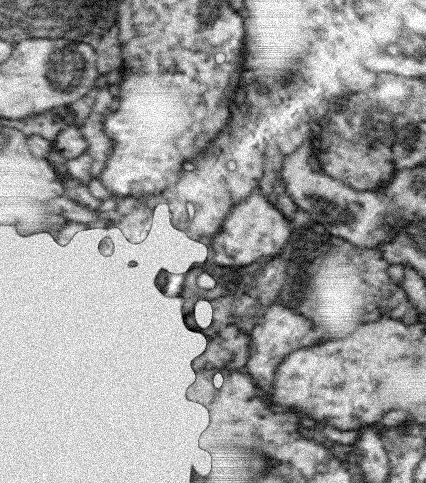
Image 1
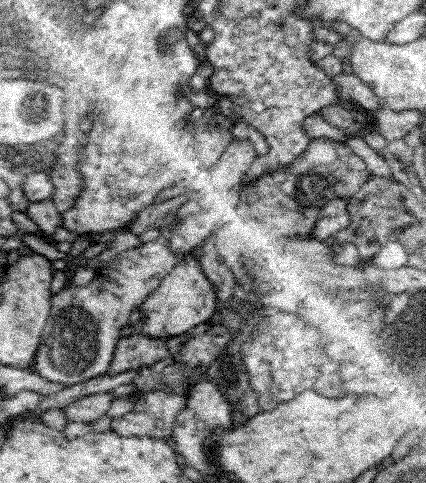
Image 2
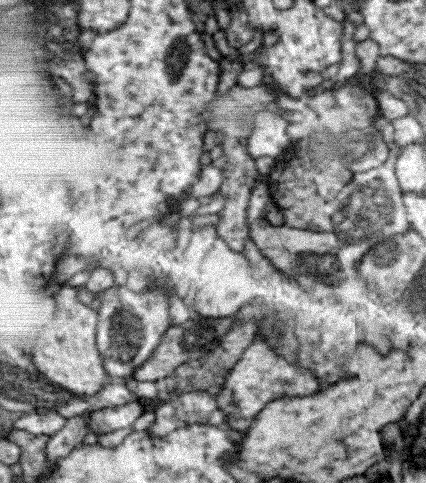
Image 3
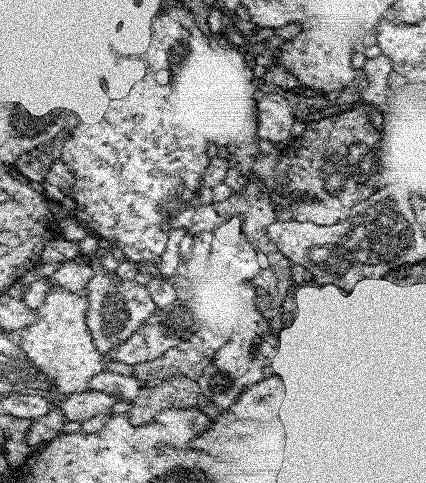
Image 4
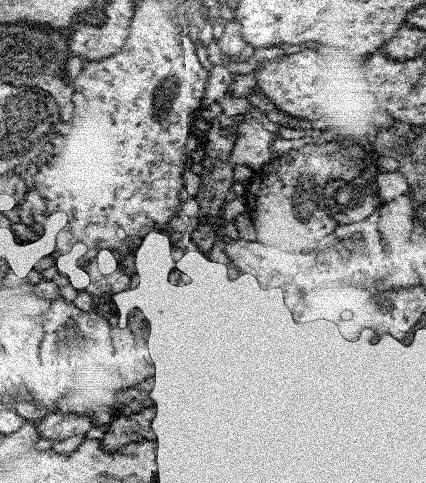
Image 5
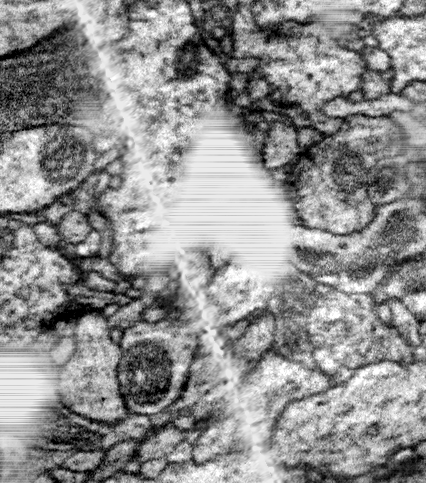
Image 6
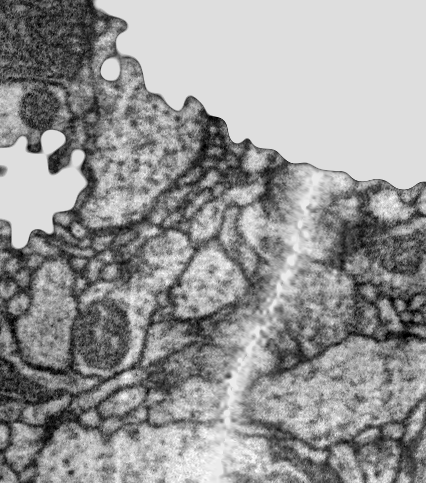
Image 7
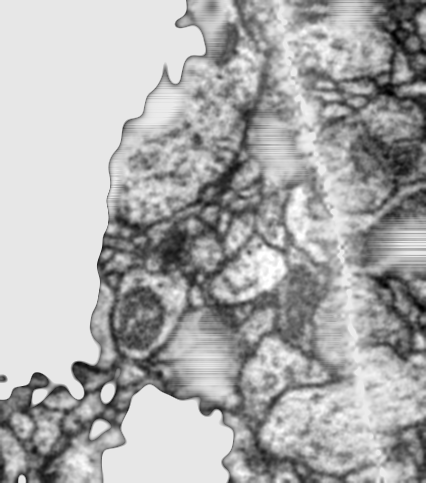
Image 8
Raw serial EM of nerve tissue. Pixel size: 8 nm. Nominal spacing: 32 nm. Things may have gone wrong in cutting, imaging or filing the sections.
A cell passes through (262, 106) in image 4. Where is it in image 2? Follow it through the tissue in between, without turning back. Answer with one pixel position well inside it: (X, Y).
(229, 172)

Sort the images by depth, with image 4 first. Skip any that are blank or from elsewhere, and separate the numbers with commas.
4, 5, 3, 8, 6, 1, 7, 2

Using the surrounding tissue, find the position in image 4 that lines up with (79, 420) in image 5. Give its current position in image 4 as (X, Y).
(107, 395)

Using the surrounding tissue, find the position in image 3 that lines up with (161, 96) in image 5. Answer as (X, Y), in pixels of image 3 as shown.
(172, 65)

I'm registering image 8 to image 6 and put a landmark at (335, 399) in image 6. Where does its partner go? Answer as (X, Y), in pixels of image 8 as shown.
(332, 393)

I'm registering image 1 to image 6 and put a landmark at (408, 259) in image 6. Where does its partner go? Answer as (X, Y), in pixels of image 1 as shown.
(424, 222)

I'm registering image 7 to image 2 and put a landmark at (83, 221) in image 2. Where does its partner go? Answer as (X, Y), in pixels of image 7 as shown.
(101, 214)

